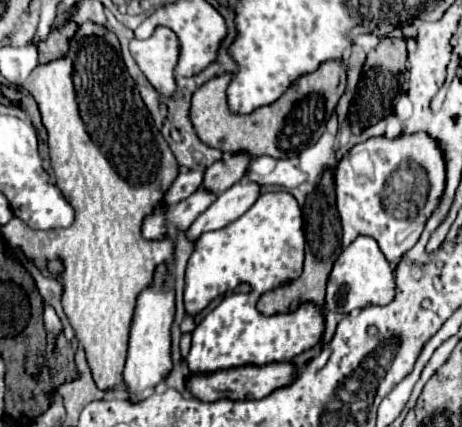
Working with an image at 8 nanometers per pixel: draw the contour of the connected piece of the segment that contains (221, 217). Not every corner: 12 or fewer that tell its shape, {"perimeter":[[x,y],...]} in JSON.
{"perimeter":[[242,180],[194,220],[186,238],[228,226],[256,202],[260,186]]}

